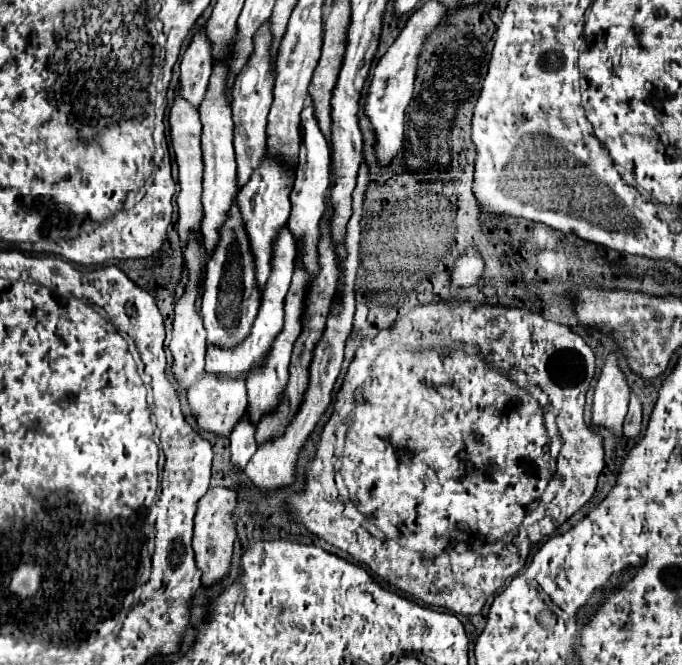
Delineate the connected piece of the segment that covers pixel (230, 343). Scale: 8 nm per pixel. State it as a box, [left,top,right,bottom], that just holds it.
[200,205,260,349]

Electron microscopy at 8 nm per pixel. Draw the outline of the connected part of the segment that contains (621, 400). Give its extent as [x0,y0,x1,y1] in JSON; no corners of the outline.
[592,353,630,437]

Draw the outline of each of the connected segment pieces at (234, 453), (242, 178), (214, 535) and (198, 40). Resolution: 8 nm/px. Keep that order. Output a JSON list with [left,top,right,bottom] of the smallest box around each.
[[230,417,258,469],[232,25,274,187],[192,487,236,587],[180,31,212,109]]

